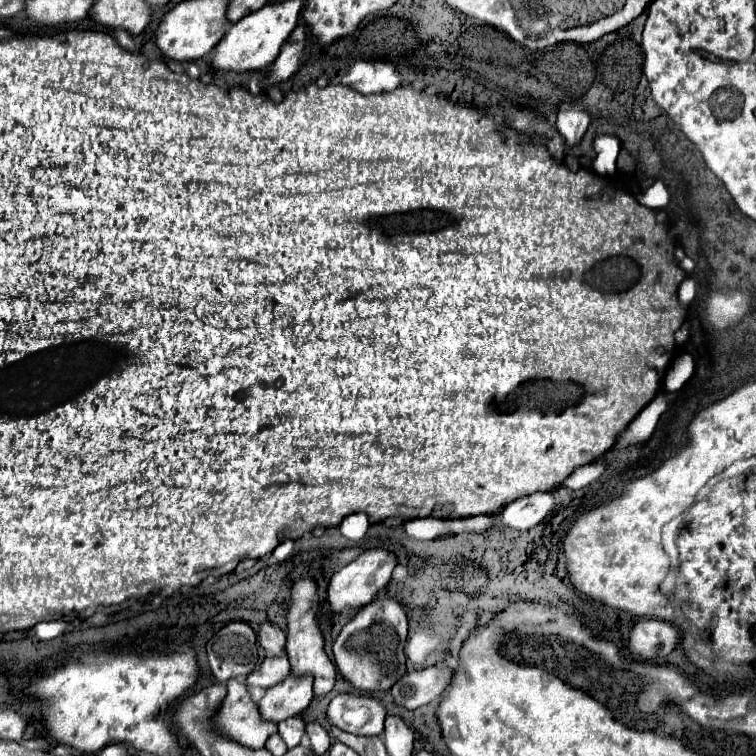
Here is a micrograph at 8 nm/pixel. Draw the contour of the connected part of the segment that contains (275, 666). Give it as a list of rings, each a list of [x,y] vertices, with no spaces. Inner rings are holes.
[[[287,654],[283,656],[267,656],[259,668],[255,668],[245,684],[247,686],[261,686],[261,688],[271,688],[283,680],[283,676],[289,676],[289,664],[287,664]]]

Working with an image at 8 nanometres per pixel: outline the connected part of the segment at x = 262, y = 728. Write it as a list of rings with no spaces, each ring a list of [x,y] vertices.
[[[231,678],[227,682],[227,696],[211,716],[213,730],[247,748],[263,748],[267,738],[277,732],[275,724],[259,720],[257,704],[249,698],[247,686]]]

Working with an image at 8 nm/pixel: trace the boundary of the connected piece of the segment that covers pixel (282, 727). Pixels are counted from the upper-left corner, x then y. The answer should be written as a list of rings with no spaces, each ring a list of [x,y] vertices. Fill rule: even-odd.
[[[293,716],[293,718],[287,718],[283,722],[279,722],[279,734],[281,738],[285,740],[287,748],[295,748],[299,746],[303,734],[305,734],[305,722],[301,716]]]

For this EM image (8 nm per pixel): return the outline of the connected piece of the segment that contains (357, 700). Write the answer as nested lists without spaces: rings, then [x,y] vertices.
[[[339,694],[329,704],[329,722],[357,736],[379,736],[383,732],[385,708],[377,698]]]

